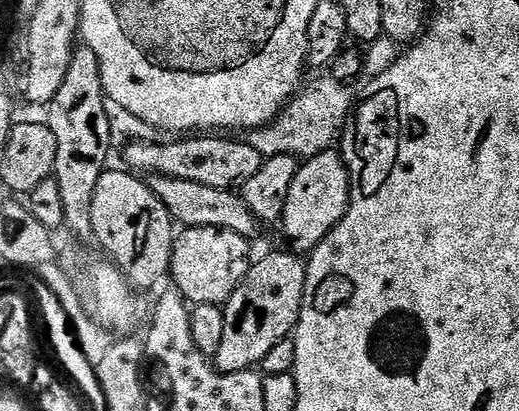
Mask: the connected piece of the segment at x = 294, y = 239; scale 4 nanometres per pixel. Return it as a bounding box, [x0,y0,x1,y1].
[282,148,352,254]

